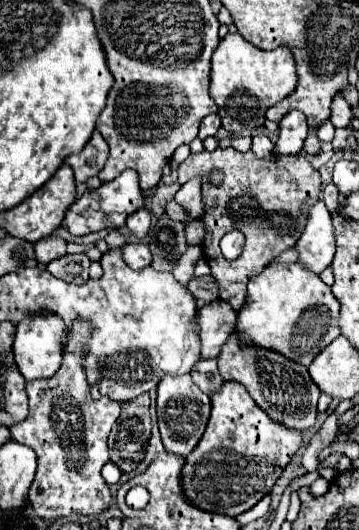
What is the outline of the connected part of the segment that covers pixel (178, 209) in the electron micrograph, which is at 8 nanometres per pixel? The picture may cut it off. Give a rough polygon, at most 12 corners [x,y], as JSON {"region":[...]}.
{"region":[[167,203],[165,213],[175,221],[187,221],[187,213],[179,203]]}

